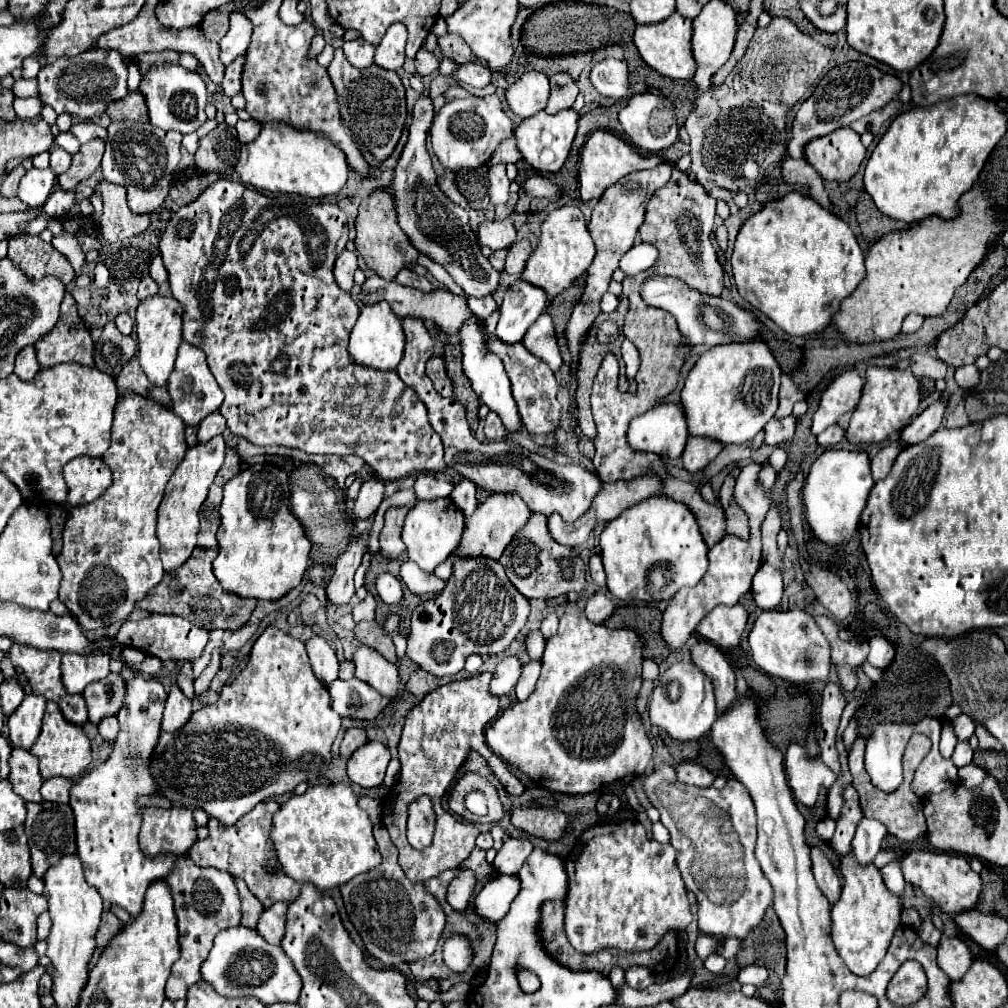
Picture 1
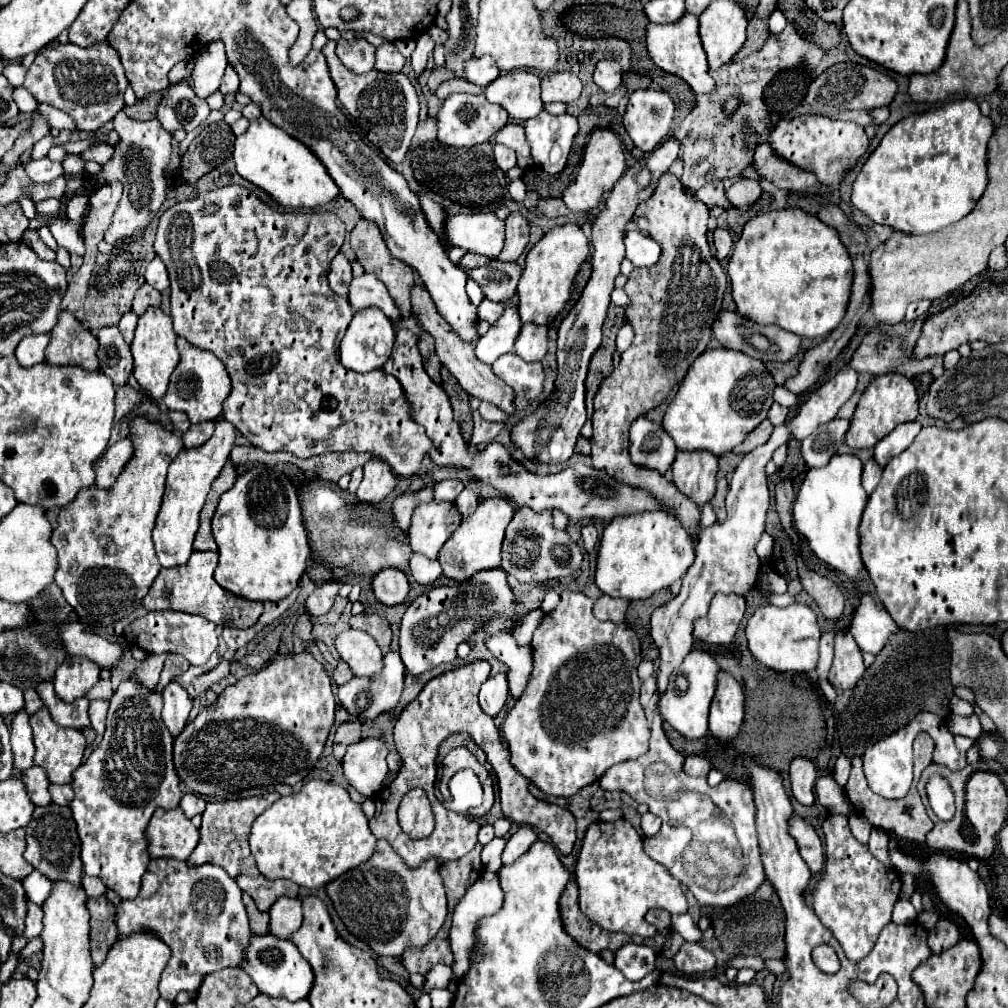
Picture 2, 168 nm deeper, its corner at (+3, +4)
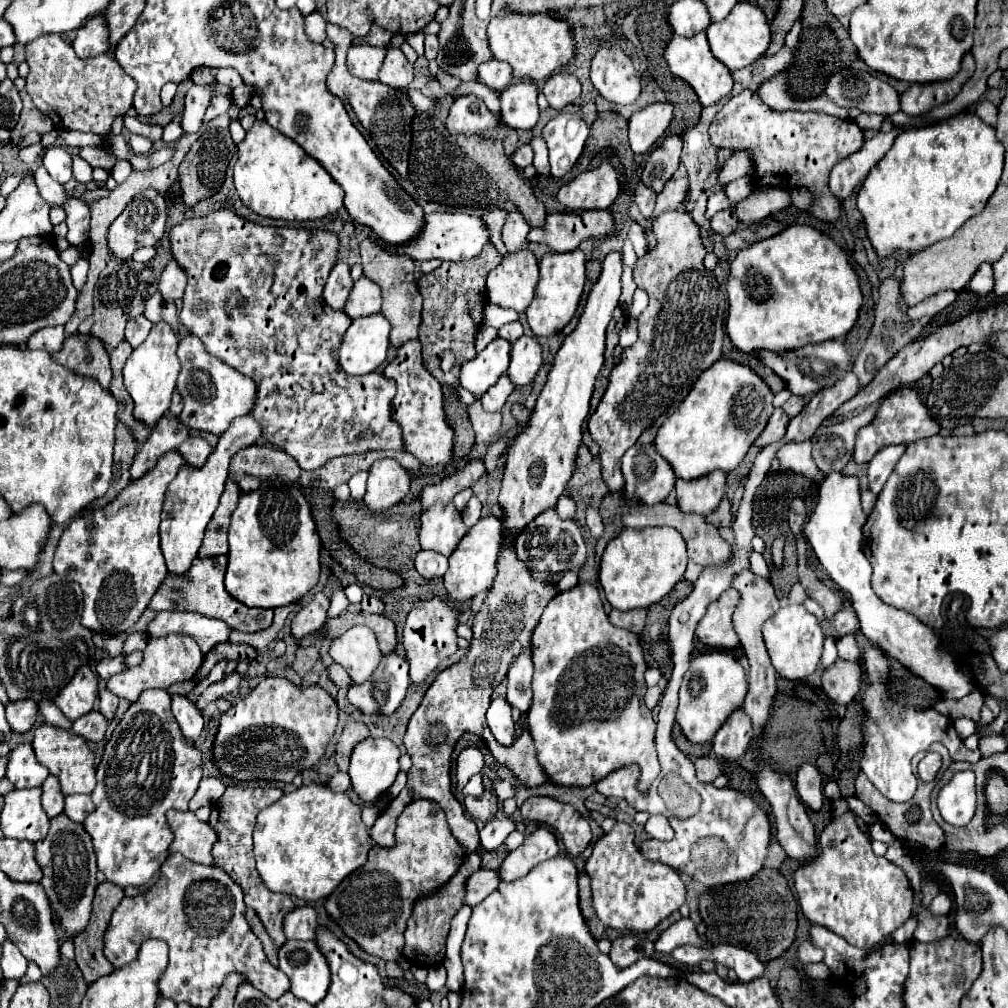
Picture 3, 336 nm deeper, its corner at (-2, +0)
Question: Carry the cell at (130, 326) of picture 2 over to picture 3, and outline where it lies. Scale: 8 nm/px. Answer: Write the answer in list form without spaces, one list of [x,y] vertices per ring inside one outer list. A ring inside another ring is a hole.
[[[143,315],[131,319],[131,321],[127,323],[127,327],[125,327],[125,341],[127,341],[133,349],[139,347],[139,345],[145,341],[145,337],[149,335],[151,327],[153,327],[153,323],[151,323],[149,319],[145,319]]]

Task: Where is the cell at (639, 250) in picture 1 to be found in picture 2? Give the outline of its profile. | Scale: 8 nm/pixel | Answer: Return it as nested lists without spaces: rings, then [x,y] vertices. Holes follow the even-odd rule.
[[[628,231],[626,233],[626,259],[632,261],[634,267],[652,267],[660,259],[660,245],[640,233],[640,231]]]

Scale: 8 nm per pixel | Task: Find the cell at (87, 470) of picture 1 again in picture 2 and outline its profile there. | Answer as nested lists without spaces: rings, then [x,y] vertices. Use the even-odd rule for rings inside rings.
[[[122,439],[118,443],[114,443],[112,447],[108,447],[102,453],[102,457],[96,459],[92,465],[94,485],[100,489],[112,487],[112,483],[116,481],[116,477],[124,469],[124,463],[128,463],[130,457],[132,457],[132,445],[128,439]]]

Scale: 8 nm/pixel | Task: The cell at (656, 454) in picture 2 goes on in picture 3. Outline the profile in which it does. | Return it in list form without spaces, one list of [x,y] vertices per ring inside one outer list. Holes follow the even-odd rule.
[[[633,445],[623,455],[623,497],[629,503],[655,505],[663,503],[671,489],[675,487],[673,469],[659,459],[655,447],[651,445]]]

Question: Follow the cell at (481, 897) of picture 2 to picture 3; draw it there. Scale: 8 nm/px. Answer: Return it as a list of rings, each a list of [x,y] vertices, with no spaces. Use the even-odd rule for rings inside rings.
[[[461,907],[459,913],[453,917],[451,931],[447,937],[447,951],[445,951],[445,969],[447,969],[447,989],[461,991],[463,987],[463,965],[461,965],[461,943],[465,937],[467,921],[471,915],[471,907]]]

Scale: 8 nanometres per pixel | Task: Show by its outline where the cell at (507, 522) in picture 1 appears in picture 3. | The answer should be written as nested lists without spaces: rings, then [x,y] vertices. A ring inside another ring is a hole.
[[[493,515],[479,519],[477,525],[469,529],[469,535],[465,535],[465,539],[461,541],[461,547],[457,547],[457,551],[453,551],[453,555],[449,557],[449,569],[443,577],[443,585],[449,601],[469,601],[477,593],[489,591],[495,579],[495,561],[499,555],[501,531],[503,531],[501,519]]]

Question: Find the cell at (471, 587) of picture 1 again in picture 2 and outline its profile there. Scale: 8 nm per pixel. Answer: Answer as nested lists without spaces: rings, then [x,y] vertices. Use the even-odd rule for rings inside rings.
[[[500,567],[474,573],[466,581],[454,587],[432,587],[406,609],[400,623],[400,657],[410,675],[420,675],[442,663],[452,663],[456,647],[460,643],[470,643],[472,635],[488,625],[494,617],[506,617],[520,607],[508,579]]]

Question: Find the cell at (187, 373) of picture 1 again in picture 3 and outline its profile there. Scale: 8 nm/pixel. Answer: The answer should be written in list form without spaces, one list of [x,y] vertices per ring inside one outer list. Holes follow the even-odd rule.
[[[187,335],[179,341],[179,363],[181,363],[181,373],[177,379],[177,389],[183,395],[185,407],[179,415],[181,423],[185,423],[189,429],[199,429],[199,431],[209,431],[221,435],[227,431],[231,421],[235,417],[247,415],[253,405],[255,405],[255,393],[257,385],[253,379],[247,375],[235,371],[215,355],[209,355],[205,351],[205,345],[197,335]]]

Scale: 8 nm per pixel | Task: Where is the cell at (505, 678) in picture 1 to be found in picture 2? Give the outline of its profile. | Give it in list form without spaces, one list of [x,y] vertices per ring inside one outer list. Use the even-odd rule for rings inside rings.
[[[496,673],[494,677],[488,677],[488,681],[480,689],[480,707],[496,717],[500,709],[506,705],[508,699],[508,679],[506,673]]]

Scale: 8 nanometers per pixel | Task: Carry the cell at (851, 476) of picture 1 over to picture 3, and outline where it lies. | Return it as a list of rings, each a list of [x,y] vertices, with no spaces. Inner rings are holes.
[[[829,473],[819,487],[819,501],[805,523],[805,535],[819,557],[821,565],[827,569],[829,577],[851,595],[853,609],[861,621],[863,635],[885,649],[889,657],[895,657],[901,665],[911,669],[917,677],[925,679],[937,691],[961,699],[977,689],[977,681],[971,673],[963,671],[951,653],[941,645],[937,633],[927,627],[919,617],[905,609],[897,609],[885,605],[877,599],[875,591],[871,589],[871,563],[863,553],[863,525],[867,517],[861,511],[861,493],[859,481],[855,477],[845,477],[841,473]]]

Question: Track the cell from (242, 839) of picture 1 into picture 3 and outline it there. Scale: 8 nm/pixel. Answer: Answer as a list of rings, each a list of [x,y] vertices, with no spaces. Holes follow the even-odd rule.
[[[227,787],[223,797],[215,803],[213,811],[211,811],[211,817],[209,817],[209,823],[215,827],[215,831],[219,833],[219,841],[215,843],[213,847],[213,855],[215,855],[215,863],[219,867],[223,867],[243,889],[245,893],[245,905],[251,907],[265,931],[269,933],[269,937],[273,939],[273,943],[277,945],[277,949],[287,941],[285,939],[285,933],[283,933],[283,917],[293,911],[293,901],[289,895],[281,895],[281,893],[273,893],[265,887],[261,875],[257,873],[255,869],[255,855],[253,855],[253,841],[251,841],[251,833],[255,829],[255,817],[261,809],[265,809],[267,805],[275,803],[281,795],[284,795],[283,791],[279,788],[273,787],[257,787],[255,789],[249,789],[249,787],[243,787],[243,789],[237,789],[237,787]]]

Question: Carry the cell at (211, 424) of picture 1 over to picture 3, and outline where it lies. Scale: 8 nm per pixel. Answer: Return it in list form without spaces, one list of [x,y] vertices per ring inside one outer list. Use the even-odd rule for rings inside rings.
[[[191,435],[185,443],[181,443],[181,447],[177,451],[181,453],[181,457],[185,459],[187,465],[191,465],[191,467],[203,467],[213,449],[209,447],[209,443],[203,437]]]

